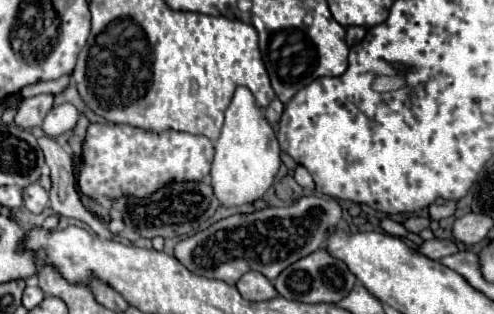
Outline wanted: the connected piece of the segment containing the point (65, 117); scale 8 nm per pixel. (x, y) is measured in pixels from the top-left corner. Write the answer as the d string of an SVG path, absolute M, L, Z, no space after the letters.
M59 104L59 106L53 106L49 110L41 128L47 136L59 136L59 134L71 132L77 118L79 118L79 112L73 104Z

